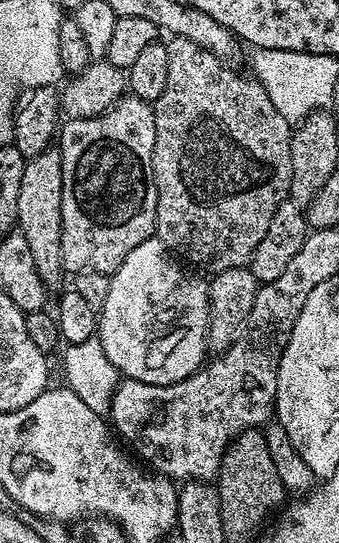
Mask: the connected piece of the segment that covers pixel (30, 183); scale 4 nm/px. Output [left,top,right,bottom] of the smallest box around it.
[17,144,65,288]

